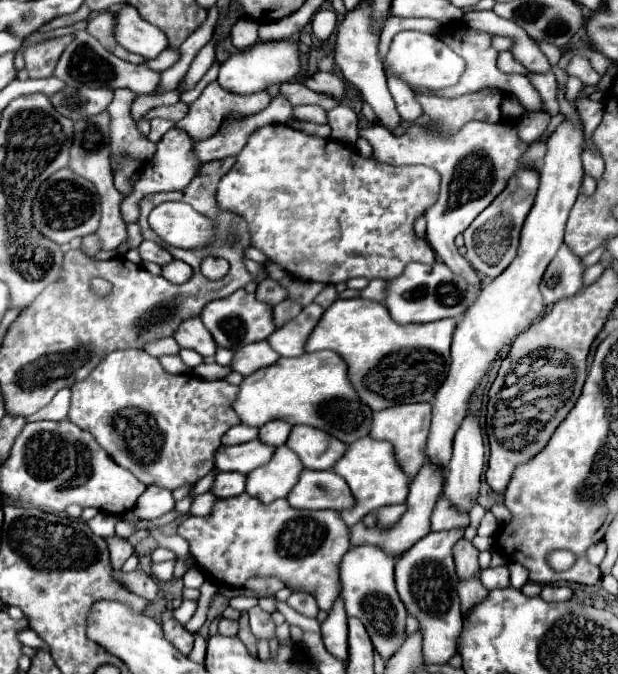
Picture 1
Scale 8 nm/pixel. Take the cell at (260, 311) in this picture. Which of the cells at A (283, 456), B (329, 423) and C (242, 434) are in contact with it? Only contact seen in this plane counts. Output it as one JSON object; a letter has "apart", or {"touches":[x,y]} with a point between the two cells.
{"A":"apart","B":"apart","C":"apart"}

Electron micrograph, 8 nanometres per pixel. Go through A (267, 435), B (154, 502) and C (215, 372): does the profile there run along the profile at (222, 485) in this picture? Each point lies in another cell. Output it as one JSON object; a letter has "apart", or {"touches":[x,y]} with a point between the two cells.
{"A":"apart","B":"apart","C":"apart"}

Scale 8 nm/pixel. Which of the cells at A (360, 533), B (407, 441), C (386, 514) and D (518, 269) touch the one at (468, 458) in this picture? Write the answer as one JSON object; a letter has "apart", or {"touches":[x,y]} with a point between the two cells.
{"A":{"touches":[444,481]},"B":"apart","C":"apart","D":{"touches":[453,439]}}

